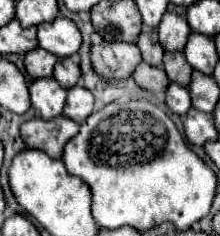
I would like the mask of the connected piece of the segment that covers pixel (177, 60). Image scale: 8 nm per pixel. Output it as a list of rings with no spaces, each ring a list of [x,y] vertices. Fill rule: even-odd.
[[[174,51],[174,53],[164,53],[164,71],[172,83],[178,83],[182,87],[188,87],[190,83],[190,73],[192,67],[184,59],[184,53]]]

